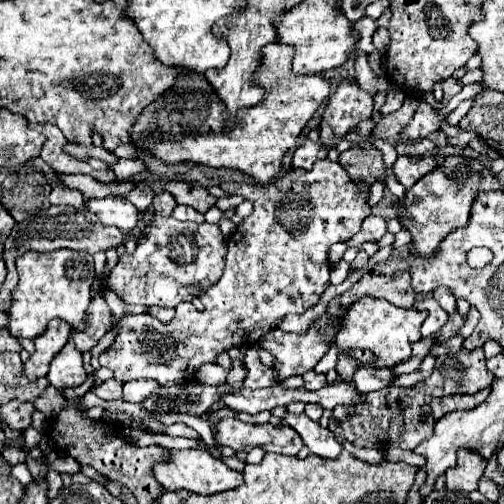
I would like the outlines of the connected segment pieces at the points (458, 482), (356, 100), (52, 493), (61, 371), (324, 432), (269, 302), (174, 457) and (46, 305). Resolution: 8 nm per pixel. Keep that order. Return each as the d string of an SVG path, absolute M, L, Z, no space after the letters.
M468 449L458 451L458 465L444 473L446 487L454 491L472 493L478 487L478 479L484 475L486 461L478 457L478 453L470 453Z
M342 81L338 91L330 97L330 103L324 111L322 121L336 123L320 123L320 143L326 149L336 149L336 143L344 139L350 131L356 131L362 121L372 117L374 97L358 87L358 83Z
M54 470L48 471L47 479L48 479L48 498L50 500L56 497L56 495L58 495L60 489L62 489L63 487L63 482L61 475Z
M68 341L50 361L50 371L46 379L50 381L50 385L58 389L76 387L86 381L86 371L82 367L82 353L74 347L74 341Z
M288 413L284 417L286 425L290 425L304 441L304 445L314 453L314 455L320 455L320 457L326 457L326 459L334 459L342 453L342 445L338 443L338 439L334 437L332 431L320 427L320 423L312 421L308 415L292 415Z
M328 157L322 159L322 161L316 161L314 167L312 167L310 171L306 171L306 169L304 169L304 171L302 171L302 169L291 169L284 176L278 177L270 183L260 184L238 183L238 181L220 181L220 187L222 187L222 191L226 191L228 195L240 195L240 197L252 201L252 205L254 205L254 211L252 211L252 213L250 213L250 215L238 225L238 229L236 229L236 233L244 233L244 235L234 235L234 237L230 239L230 243L228 243L228 255L226 255L226 269L224 269L224 275L220 277L218 283L214 283L210 289L202 289L202 293L198 295L198 299L200 299L202 305L204 305L202 311L198 311L192 303L180 303L180 305L176 307L176 317L174 317L170 323L162 323L162 321L154 319L154 327L148 327L148 329L138 329L136 323L142 323L142 321L136 321L132 315L114 317L116 339L114 339L114 343L112 343L104 353L100 353L100 357L98 357L102 367L112 369L114 379L118 379L118 381L154 379L154 381L158 381L160 385L174 385L174 383L182 383L182 381L188 383L188 381L194 379L196 371L198 371L204 363L214 363L216 357L218 357L220 353L230 351L232 347L242 345L242 343L244 343L244 345L256 345L264 333L268 333L270 329L274 329L274 327L278 327L278 325L282 323L284 315L288 315L288 313L304 313L306 309L310 309L312 305L318 303L320 295L322 295L324 289L328 287L328 275L330 275L328 249L330 249L330 245L334 245L334 243L338 243L338 241L348 241L350 237L354 237L354 235L360 231L362 221L370 215L368 195L366 195L366 193L360 193L360 191L354 187L354 183L352 183L350 175L346 173L346 169L344 169L340 163L330 161Z
M172 449L168 459L154 463L152 469L156 481L166 489L166 491L174 491L174 489L186 489L190 493L200 493L200 495L214 495L214 493L222 493L228 489L234 489L242 483L242 473L232 471L230 467L226 467L222 461L218 459L210 459L208 453L204 453L202 449Z
M58 249L52 253L28 251L16 259L16 269L20 281L8 309L8 333L14 337L36 339L46 331L50 319L62 319L72 329L86 327L86 311L92 301L92 283L96 277L92 255L72 249Z

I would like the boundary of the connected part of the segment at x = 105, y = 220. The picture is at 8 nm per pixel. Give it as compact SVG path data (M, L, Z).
M104 197L104 199L88 199L86 209L96 215L98 223L102 225L114 225L122 233L128 233L136 227L138 209L122 197Z

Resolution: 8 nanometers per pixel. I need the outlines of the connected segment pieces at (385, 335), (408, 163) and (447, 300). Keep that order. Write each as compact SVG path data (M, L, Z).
M366 295L360 301L356 301L346 313L344 329L334 339L336 345L340 347L338 365L336 365L340 379L350 381L352 373L358 369L358 365L354 361L346 361L346 351L350 351L350 349L370 349L378 357L376 367L392 367L400 361L406 361L410 357L412 343L422 337L420 325L424 319L426 319L426 313L422 313L414 307L410 307L410 309L396 307L396 305L388 303L386 299L376 299L376 297Z
M398 157L392 165L392 171L396 175L396 179L406 187L410 189L410 185L414 185L414 181L418 181L424 173L430 173L434 167L438 165L438 159L436 157L420 157L418 161L412 161L410 157Z
M436 289L434 291L434 299L448 313L454 313L456 311L456 297L454 297L454 293L450 293L450 289Z

